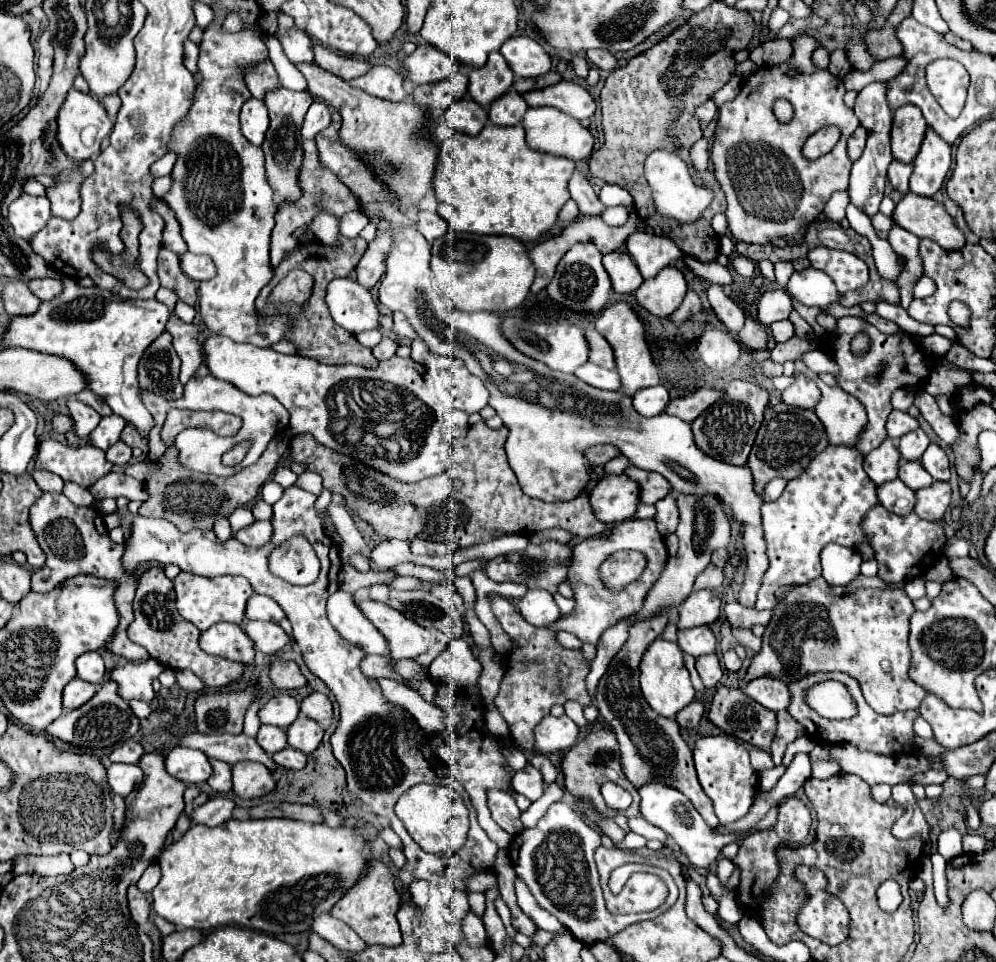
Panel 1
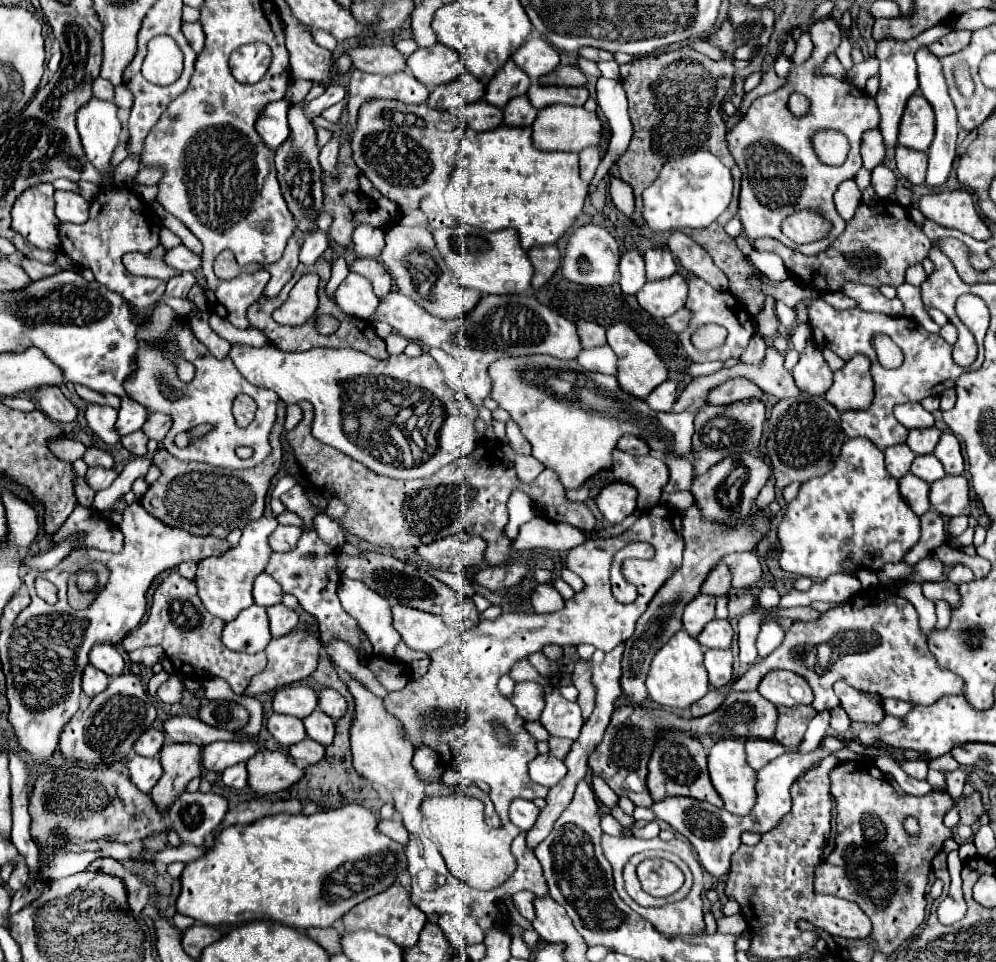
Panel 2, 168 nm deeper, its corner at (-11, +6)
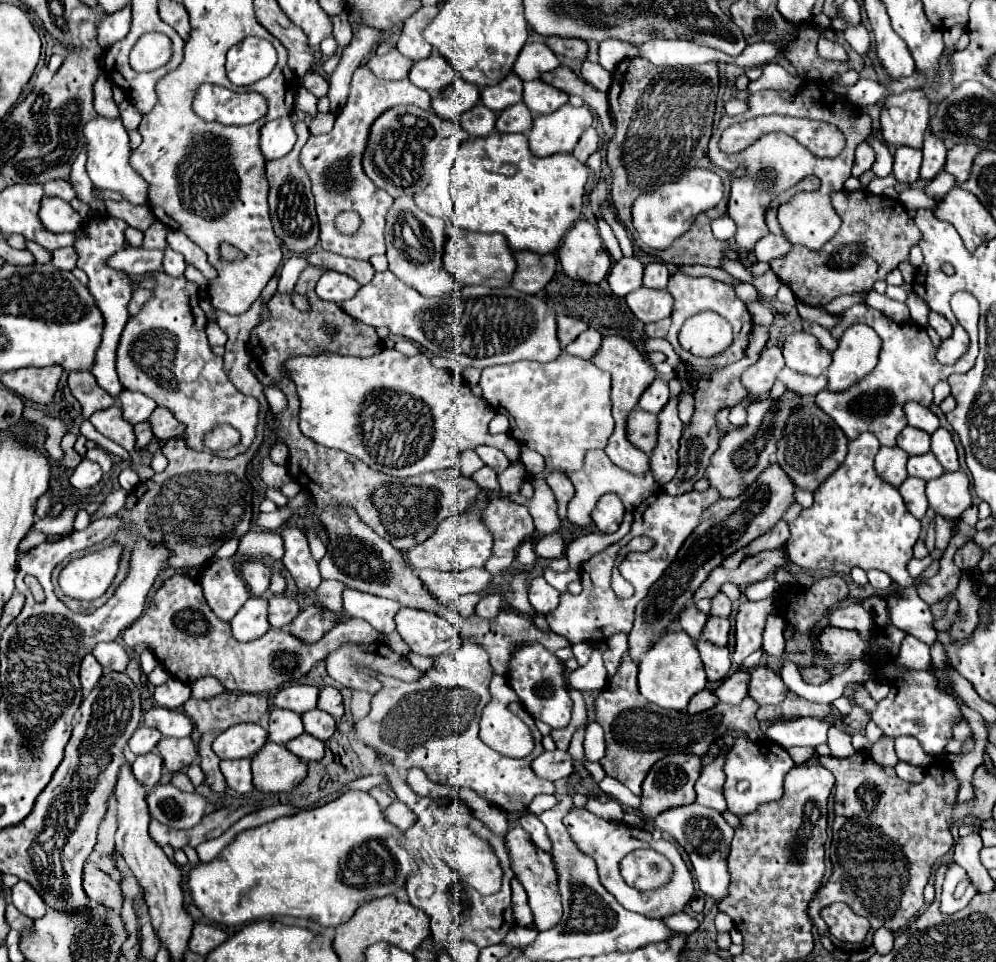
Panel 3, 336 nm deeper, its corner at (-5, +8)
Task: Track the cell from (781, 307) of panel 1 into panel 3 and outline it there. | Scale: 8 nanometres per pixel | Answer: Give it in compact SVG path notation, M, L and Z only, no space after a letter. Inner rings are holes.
M959 291L951 297L951 309L961 323L961 327L969 335L969 349L954 365L943 365L935 359L935 347L931 345L931 339L927 331L913 323L895 323L881 315L879 311L871 309L865 303L859 303L843 313L843 323L831 333L839 339L843 331L853 323L865 323L879 331L879 337L883 341L883 349L879 355L879 365L861 381L845 389L843 393L817 393L815 403L845 431L849 439L859 437L865 431L875 433L881 445L893 447L897 435L907 425L907 417L903 413L903 405L909 401L917 401L925 407L933 401L933 385L941 379L947 379L951 373L966 373L974 365L979 353L978 321L980 317L979 301L971 297L967 291Z

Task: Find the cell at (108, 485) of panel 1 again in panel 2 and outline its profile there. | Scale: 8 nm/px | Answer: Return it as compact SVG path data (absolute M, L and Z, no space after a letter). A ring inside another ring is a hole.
M89 467L87 469L87 483L91 485L93 491L101 491L105 487L109 487L115 479L117 479L117 471L115 469L101 469L101 467Z

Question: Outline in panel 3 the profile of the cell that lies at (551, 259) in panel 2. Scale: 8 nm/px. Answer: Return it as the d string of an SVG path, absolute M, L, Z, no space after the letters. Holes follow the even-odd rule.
M519 251L519 253L513 253L513 257L517 261L517 269L515 269L511 287L519 289L527 295L535 295L541 289L545 289L545 285L555 275L555 269L557 269L555 255L539 257L537 253Z

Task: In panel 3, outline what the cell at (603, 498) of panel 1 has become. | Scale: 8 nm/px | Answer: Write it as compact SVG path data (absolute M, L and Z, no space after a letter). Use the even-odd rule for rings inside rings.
M615 495L601 497L597 507L593 509L593 523L601 533L615 533L623 521L623 503Z

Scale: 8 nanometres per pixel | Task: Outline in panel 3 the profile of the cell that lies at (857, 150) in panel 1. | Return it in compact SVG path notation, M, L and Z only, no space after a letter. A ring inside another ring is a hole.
M859 143L857 151L855 151L855 165L853 165L853 177L861 177L865 171L871 169L875 161L875 153L871 153L871 145L863 145Z

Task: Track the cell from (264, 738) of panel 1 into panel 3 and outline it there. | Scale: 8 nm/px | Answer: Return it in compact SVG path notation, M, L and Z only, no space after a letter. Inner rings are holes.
M271 709L269 713L269 741L273 743L287 743L293 737L299 737L303 733L303 723L301 715L295 715L293 711L287 709Z

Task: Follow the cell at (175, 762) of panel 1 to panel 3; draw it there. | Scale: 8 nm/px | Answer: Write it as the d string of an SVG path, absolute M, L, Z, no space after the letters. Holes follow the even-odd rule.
M255 723L231 725L213 743L215 753L221 759L243 759L253 757L267 743L267 731Z

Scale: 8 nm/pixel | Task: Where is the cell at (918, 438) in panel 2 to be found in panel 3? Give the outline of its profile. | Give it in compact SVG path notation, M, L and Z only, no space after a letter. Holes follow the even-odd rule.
M905 427L899 437L897 437L897 447L901 447L903 451L907 451L909 455L925 455L929 453L929 443L931 443L931 435L915 429L915 427Z

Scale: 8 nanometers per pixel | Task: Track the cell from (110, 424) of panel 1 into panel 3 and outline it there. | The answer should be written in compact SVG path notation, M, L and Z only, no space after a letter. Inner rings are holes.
M123 391L123 393L119 395L119 401L121 401L123 417L125 417L129 423L133 423L133 425L137 425L139 421L149 419L151 413L153 413L155 407L157 407L157 403L155 403L151 397L143 395L143 393L137 393L137 391Z

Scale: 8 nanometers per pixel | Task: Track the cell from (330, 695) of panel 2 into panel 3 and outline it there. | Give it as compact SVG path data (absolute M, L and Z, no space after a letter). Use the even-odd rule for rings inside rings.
M323 687L321 693L319 693L319 701L317 701L317 707L327 711L329 715L333 715L335 719L341 719L343 717L343 697L341 693L335 689L335 687Z

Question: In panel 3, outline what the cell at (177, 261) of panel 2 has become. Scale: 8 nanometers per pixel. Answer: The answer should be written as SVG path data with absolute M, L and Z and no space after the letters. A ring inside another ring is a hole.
M121 249L113 257L107 259L107 265L115 271L123 271L127 275L145 275L161 269L163 251L147 251L147 249Z

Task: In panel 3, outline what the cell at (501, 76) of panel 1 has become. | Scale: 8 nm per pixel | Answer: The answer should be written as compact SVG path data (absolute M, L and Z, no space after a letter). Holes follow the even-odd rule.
M509 73L499 85L481 89L481 103L495 113L501 113L503 109L521 101L523 101L523 81L519 81L515 73Z

